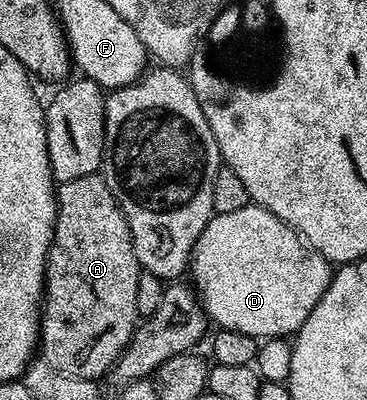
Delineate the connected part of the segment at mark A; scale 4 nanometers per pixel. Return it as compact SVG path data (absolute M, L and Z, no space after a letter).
M94 173L59 183L56 191L56 236L52 240L52 249L48 251L40 311L38 350L43 361L66 376L93 380L100 380L103 374L105 377L120 359L120 354L128 347L132 333L136 331L136 297L141 273L130 224L106 180L99 173Z

